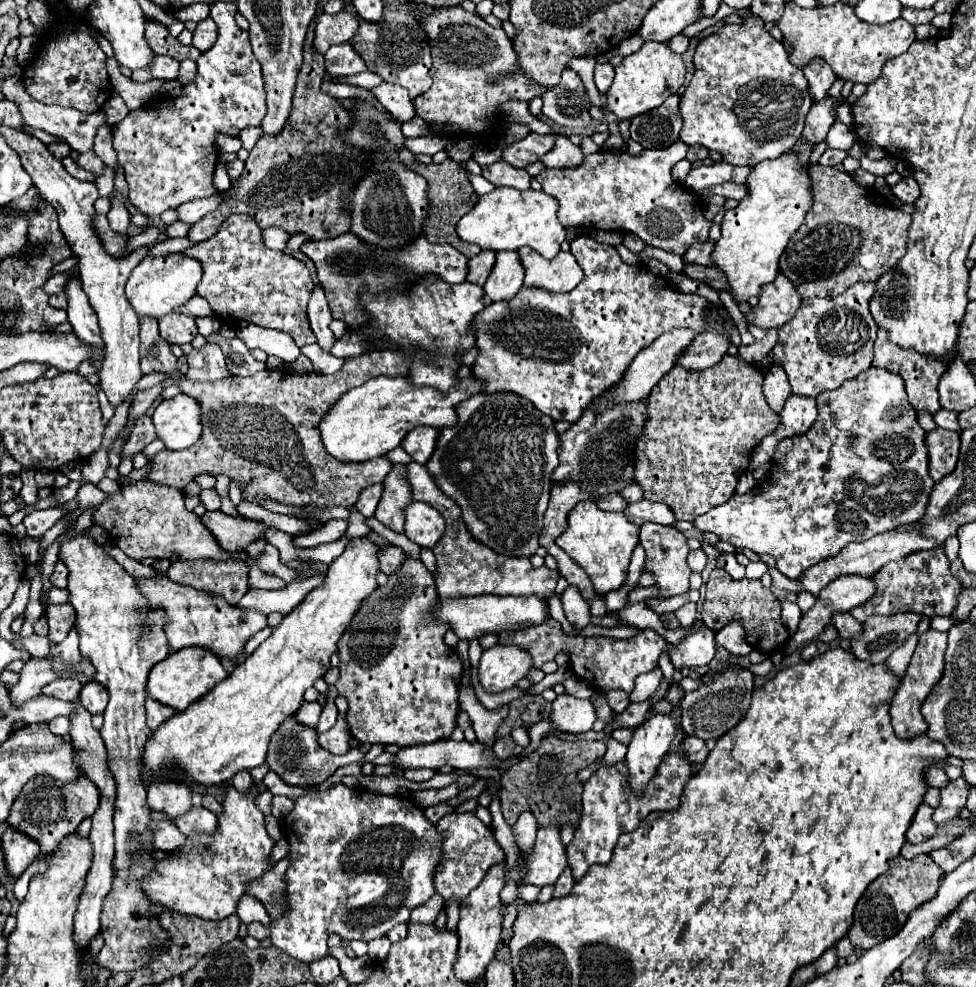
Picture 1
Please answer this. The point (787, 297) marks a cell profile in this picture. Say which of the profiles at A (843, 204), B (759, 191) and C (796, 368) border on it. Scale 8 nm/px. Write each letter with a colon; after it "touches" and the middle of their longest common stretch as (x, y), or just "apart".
A: touches (791, 283)
B: touches (768, 283)
C: touches (793, 316)

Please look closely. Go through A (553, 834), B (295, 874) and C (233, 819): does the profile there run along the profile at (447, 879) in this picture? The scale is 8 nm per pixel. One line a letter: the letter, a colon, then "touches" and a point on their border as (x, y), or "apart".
A: apart
B: touches (439, 860)
C: apart

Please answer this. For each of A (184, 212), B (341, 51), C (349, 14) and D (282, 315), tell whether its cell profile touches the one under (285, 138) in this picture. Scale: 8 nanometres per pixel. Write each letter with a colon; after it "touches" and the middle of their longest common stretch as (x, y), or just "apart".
A: touches (209, 212)
B: touches (324, 63)
C: touches (314, 36)
D: touches (227, 217)

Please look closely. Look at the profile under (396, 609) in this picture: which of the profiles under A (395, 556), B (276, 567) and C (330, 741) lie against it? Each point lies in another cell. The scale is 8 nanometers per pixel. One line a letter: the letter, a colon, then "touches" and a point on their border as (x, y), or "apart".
A: touches (398, 567)
B: apart
C: touches (348, 727)

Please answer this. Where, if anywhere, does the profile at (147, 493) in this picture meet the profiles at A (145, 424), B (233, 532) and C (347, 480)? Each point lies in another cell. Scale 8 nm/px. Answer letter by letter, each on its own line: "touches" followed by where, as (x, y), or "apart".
A: apart
B: touches (214, 537)
C: touches (164, 484)

